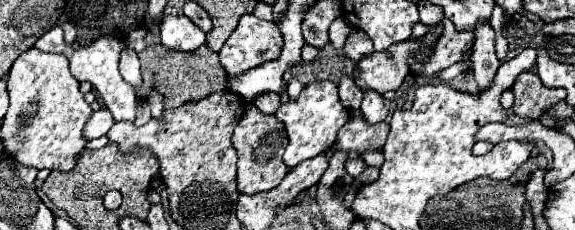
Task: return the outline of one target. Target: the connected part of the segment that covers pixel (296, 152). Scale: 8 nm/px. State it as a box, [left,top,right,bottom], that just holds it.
[278,81,350,167]

